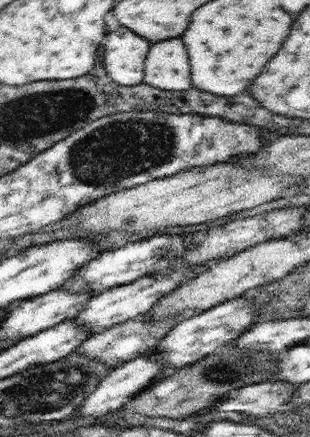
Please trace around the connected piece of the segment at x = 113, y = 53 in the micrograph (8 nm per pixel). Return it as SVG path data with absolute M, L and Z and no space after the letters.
M119 27L107 35L103 45L105 67L109 77L119 85L139 85L143 81L143 61L151 43Z

